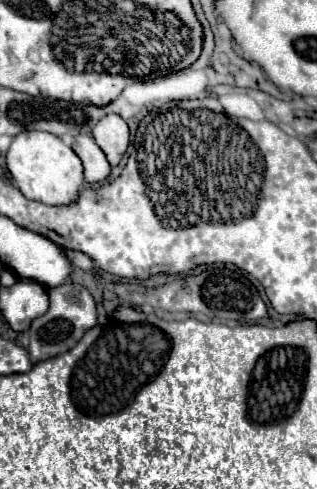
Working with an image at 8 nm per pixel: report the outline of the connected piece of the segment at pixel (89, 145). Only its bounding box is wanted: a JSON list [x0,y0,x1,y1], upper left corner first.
[72,134,110,184]

